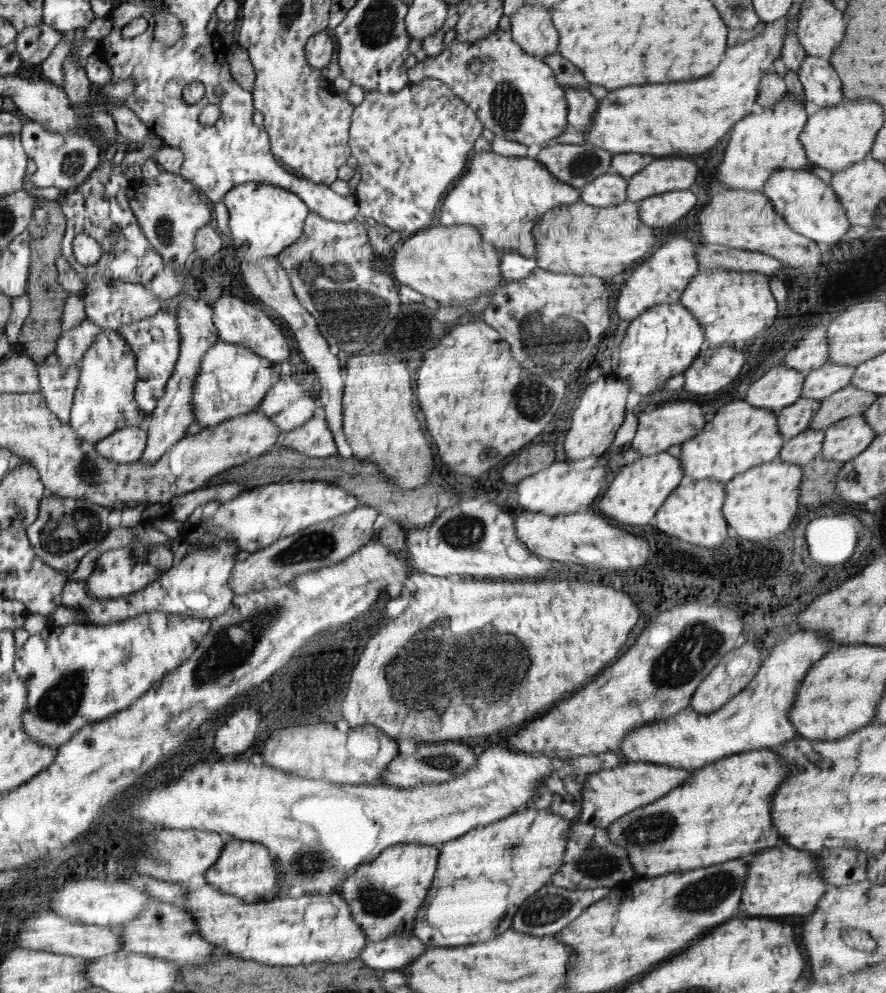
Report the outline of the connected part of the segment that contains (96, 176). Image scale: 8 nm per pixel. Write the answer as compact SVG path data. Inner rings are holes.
M151 132L151 140L140 148L130 149L118 165L106 161L100 169L94 169L88 180L65 194L61 199L61 209L67 219L67 229L62 237L61 254L68 264L82 275L94 277L98 274L105 279L121 279L122 282L148 285L153 278L164 268L164 256L149 242L137 215L129 205L129 191L132 182L124 174L127 166L143 165L148 158L164 145L163 142ZM86 233L101 243L104 254L98 263L84 266L78 263L74 250L74 238Z

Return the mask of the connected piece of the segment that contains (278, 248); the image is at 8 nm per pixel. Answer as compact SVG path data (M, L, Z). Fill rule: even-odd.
M246 182L231 188L223 197L223 203L229 210L228 228L236 251L236 262L260 263L280 255L302 236L305 218L310 212L306 203L293 192L258 182Z

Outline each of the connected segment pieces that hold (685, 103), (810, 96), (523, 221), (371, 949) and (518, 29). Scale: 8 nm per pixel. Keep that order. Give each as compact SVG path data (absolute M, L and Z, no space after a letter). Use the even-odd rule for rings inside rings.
M787 18L768 23L756 38L728 48L720 68L714 68L706 78L658 86L650 84L642 86L642 90L640 86L626 86L608 91L604 98L598 99L591 125L583 132L584 140L612 155L638 153L654 158L685 157L710 150L742 117L757 109L760 79L766 71L774 69L772 63L781 57L786 34Z
M810 55L804 57L797 77L803 84L803 94L808 103L830 108L844 99L838 72L826 59Z
M493 150L474 152L465 173L441 202L436 223L473 226L501 253L518 252L530 257L536 252L532 230L537 220L558 205L572 206L579 196L579 189L560 181L536 159L505 157Z
M396 935L374 943L366 942L356 959L381 971L400 971L422 956L429 947L416 936Z
M522 6L510 17L510 26L512 39L529 55L542 60L546 55L558 53L557 46L560 35L553 25L551 13L544 10L542 6Z

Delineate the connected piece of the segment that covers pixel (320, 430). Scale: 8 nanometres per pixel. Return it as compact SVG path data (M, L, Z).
M320 404L315 415L306 424L288 432L281 432L277 444L315 460L338 454L333 434L327 425L326 413Z

